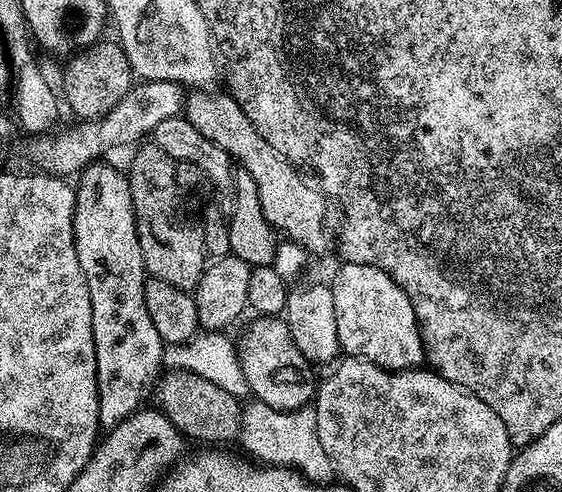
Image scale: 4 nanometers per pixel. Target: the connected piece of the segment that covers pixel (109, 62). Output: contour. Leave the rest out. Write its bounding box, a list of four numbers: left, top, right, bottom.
[62,41,134,120]

